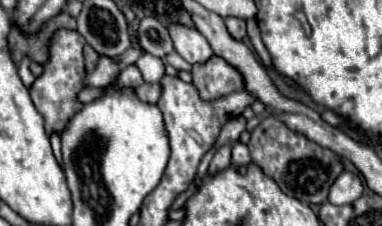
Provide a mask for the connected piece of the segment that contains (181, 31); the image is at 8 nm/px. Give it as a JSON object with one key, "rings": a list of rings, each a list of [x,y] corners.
{"rings":[[[171,24],[167,26],[175,50],[189,62],[189,64],[201,64],[207,62],[213,56],[213,50],[205,36],[193,28],[187,28],[183,24]]]}

